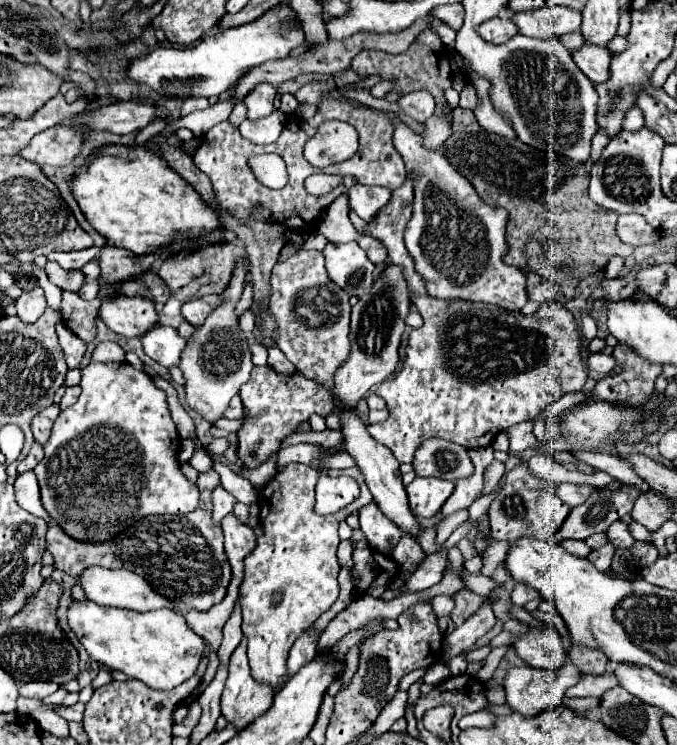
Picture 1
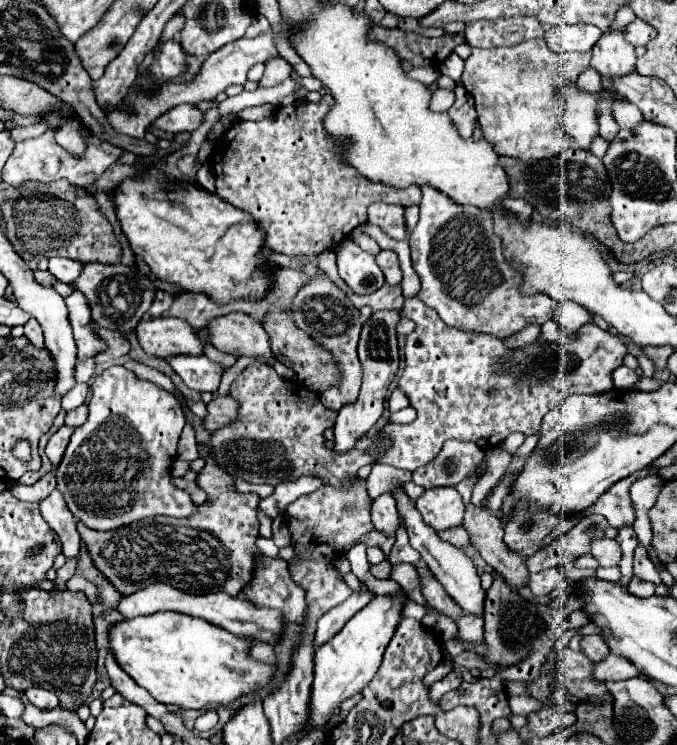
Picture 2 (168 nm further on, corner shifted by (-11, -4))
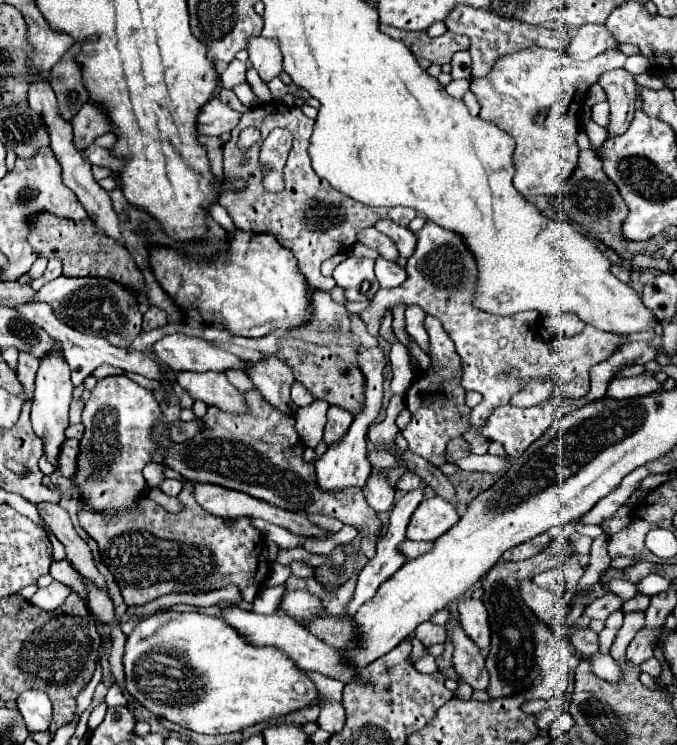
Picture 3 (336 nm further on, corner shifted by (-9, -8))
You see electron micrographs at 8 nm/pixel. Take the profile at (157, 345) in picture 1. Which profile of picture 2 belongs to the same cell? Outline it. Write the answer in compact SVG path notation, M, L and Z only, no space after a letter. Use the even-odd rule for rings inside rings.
M176 355L176 357L170 357L168 363L182 377L182 381L198 393L204 393L204 391L214 393L224 373L224 369L218 363L212 363L206 355L200 355L200 357Z

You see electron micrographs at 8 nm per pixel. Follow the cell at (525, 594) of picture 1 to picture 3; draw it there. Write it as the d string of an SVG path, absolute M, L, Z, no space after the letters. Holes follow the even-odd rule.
M560 567L550 569L550 571L542 571L532 579L538 587L552 591L554 595L562 595L564 593L564 573Z

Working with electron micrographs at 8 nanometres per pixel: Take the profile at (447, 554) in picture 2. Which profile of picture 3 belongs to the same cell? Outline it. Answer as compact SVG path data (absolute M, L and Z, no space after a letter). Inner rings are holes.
M460 597L458 613L460 613L460 625L464 627L466 635L480 649L486 649L490 643L490 627L488 627L488 613L484 603L474 597Z

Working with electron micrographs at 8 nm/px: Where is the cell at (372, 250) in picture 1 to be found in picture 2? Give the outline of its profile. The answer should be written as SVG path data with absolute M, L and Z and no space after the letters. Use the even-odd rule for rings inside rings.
M380 251L376 255L376 263L382 269L386 283L390 285L400 285L402 283L402 271L400 271L400 263L394 251Z

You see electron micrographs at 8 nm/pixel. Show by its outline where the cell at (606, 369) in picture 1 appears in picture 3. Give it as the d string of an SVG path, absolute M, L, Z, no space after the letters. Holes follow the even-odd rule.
M638 375L638 377L612 379L606 395L614 399L630 399L630 397L642 397L654 391L660 391L660 383L652 375Z

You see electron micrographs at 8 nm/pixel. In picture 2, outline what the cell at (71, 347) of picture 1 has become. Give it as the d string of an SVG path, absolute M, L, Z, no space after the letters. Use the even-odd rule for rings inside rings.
M88 359L88 361L82 361L76 365L76 381L88 383L92 373L94 373L94 359Z

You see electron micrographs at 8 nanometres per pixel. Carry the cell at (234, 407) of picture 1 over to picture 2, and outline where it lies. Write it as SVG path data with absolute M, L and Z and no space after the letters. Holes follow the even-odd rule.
M220 395L220 397L214 397L208 405L206 405L206 417L204 417L204 427L208 431L218 431L220 427L232 423L236 419L236 413L238 413L238 405L234 399L226 397L226 395Z

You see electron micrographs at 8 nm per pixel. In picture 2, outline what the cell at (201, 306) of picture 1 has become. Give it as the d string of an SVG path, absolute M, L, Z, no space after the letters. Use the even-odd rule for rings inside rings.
M228 313L208 325L208 341L224 353L236 357L256 357L264 365L272 363L268 333L244 313Z

